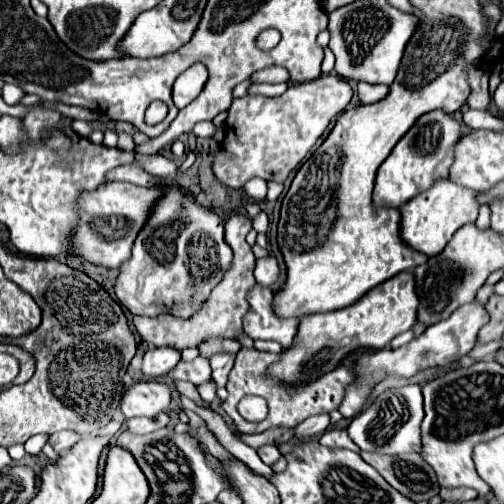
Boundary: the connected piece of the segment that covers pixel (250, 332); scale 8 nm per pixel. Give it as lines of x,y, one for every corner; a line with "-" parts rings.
255,284
249,290
247,302
249,302
249,312
245,314
243,320
243,330
247,336
253,340
275,340
281,346
291,346
295,332
297,332
297,318
277,318
271,306
273,292
261,284

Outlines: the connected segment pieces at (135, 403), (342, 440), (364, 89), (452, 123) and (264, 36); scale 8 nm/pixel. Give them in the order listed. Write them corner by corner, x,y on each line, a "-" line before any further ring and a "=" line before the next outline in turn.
137,382
131,386
121,400
121,410
127,418
135,416
157,416
165,412
171,402
173,388
163,382
=
327,430
327,432
321,436
319,442
325,444
325,446
331,446
331,448
333,448
333,446
339,446
339,448
349,448
349,450
359,452
359,447
349,438
347,430
=
359,82
357,84
357,92
359,92
359,100
363,104
369,104
369,102
383,100
389,94
389,86
385,86
385,84
365,84
365,82
=
443,110
423,114
397,142
387,160
379,166
373,190
373,206
401,208
413,196
429,190
437,180
447,178
453,162
453,146
461,138
461,122
=
263,30
257,38
257,46
261,50
271,50
271,48
275,48
277,42
279,42
279,32
277,30

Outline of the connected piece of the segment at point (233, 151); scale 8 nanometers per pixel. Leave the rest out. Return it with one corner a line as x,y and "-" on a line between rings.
323,74
311,82
291,84
283,96
235,98
225,122
223,146
213,162
215,176
229,188
243,188
253,176
267,182
285,182
289,172
303,162
307,152
323,136
329,122
347,108
351,98
351,84
331,74

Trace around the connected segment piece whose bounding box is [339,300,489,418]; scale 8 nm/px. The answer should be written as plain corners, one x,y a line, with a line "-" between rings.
473,300
461,308
457,308
447,320
441,320
433,326
429,326
417,340
409,342
407,346
401,346
397,350
391,348
383,348
377,352
367,352
365,356
361,356
357,360
357,366
353,368
353,372
357,374
357,384
347,388
345,400
339,406
339,412
345,418
353,418
355,414
361,412
361,408
365,406
367,396
371,394
373,386
379,384
383,378
387,378
389,374
397,374
401,378
413,378
419,370
425,368
433,368
433,366
443,366
443,364
451,364
457,362
459,358
463,358
465,354
469,354
477,342
477,332
489,322
489,314
485,312
485,306
479,300

